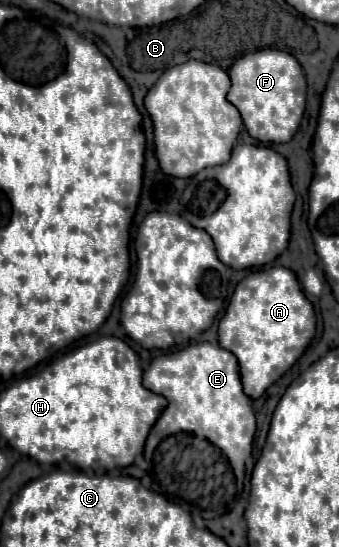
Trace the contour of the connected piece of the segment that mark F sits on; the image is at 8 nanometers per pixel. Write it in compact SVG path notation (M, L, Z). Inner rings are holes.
M271 48L251 52L231 66L229 76L231 90L227 100L241 112L249 134L259 142L289 142L301 124L307 98L307 80L297 58Z

